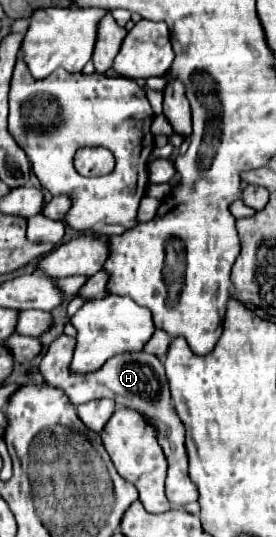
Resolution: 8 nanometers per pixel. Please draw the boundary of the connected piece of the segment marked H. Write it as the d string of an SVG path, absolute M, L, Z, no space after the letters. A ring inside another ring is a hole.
M59 336L45 352L41 364L39 364L39 372L43 376L43 380L49 386L55 386L59 390L63 390L71 402L75 406L85 404L89 400L101 400L101 398L111 398L117 406L125 406L131 410L137 410L143 420L153 426L157 430L157 438L159 438L159 446L163 448L165 456L167 456L167 498L173 506L185 506L187 502L195 502L197 500L197 490L195 484L189 478L187 472L187 450L185 450L185 426L179 420L173 404L171 404L171 392L169 392L169 384L165 378L165 368L159 362L157 356L139 352L139 354L121 354L111 358L111 362L103 364L103 370L97 370L95 374L71 374L71 370L67 370L69 362L71 362L71 354L75 348L75 338L69 336Z

